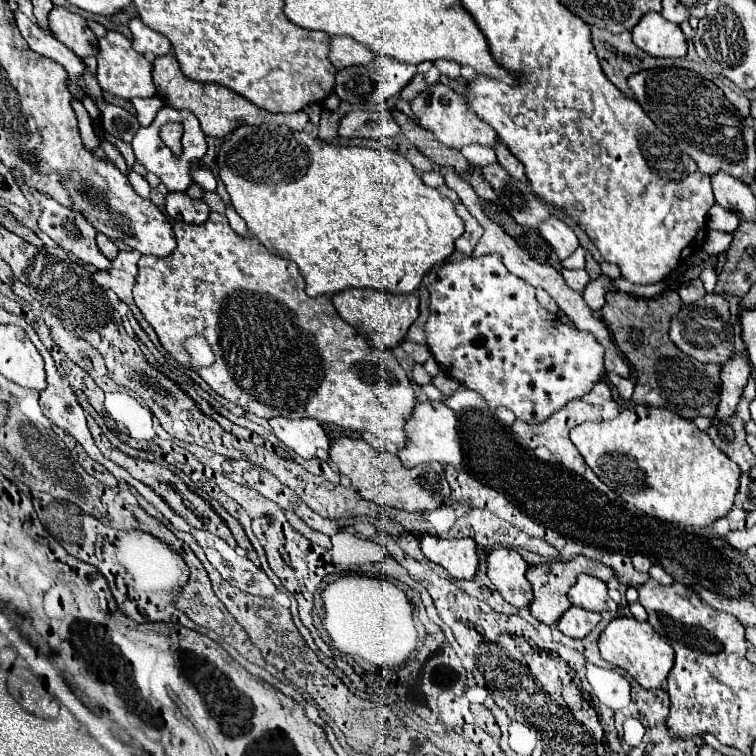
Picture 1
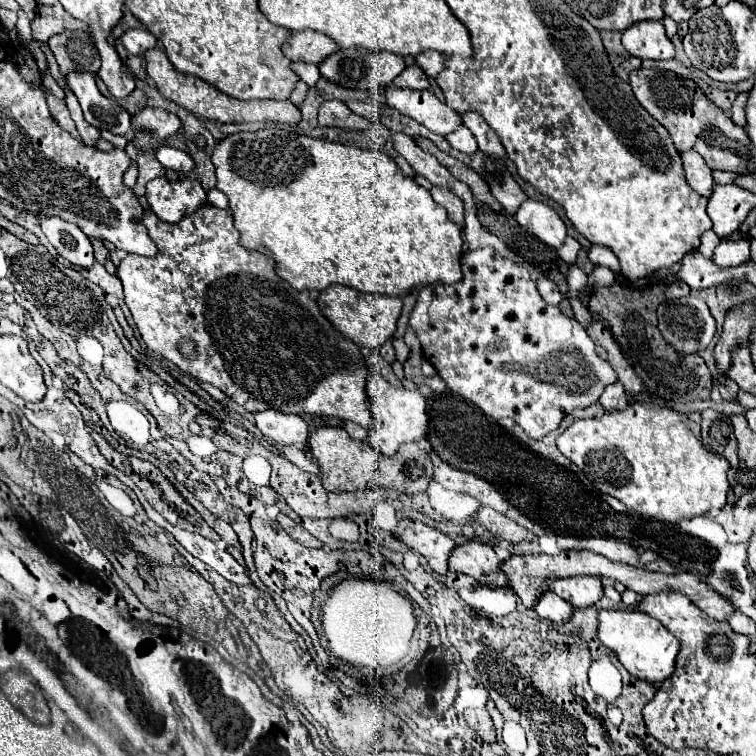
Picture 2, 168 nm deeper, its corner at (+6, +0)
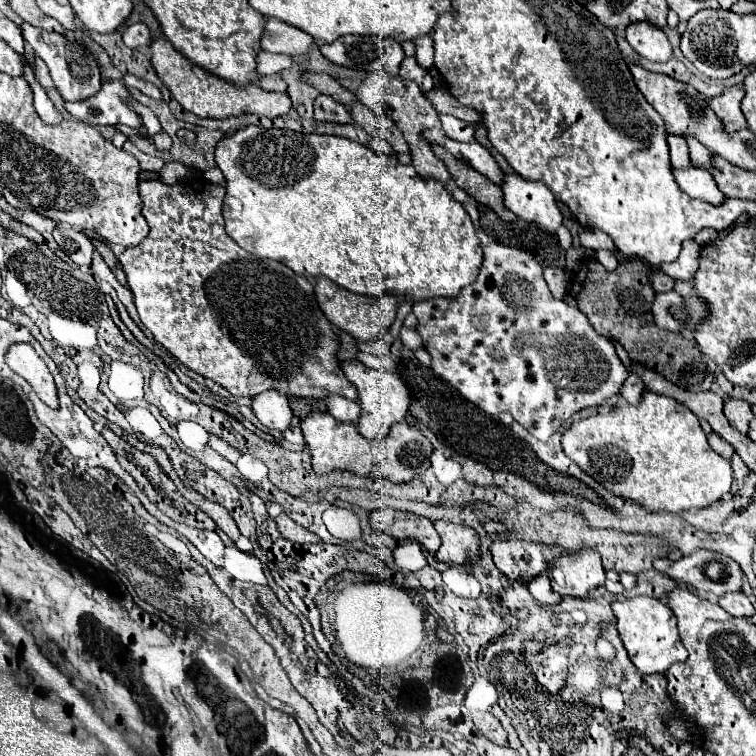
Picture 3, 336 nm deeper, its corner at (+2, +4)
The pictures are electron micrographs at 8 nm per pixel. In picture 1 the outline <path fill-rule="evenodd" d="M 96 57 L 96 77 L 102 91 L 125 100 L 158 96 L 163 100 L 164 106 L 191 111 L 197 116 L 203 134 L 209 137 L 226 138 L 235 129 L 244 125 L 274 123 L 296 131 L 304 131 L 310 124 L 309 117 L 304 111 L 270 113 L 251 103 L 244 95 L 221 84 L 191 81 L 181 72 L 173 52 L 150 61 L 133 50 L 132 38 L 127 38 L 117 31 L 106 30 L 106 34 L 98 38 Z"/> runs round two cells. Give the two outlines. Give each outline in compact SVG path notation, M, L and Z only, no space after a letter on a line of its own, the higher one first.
M106 30L106 34L98 38L96 57L96 77L102 91L125 100L156 96L152 81L152 62L133 50L132 38L127 38L117 31Z
M173 52L162 57L156 57L152 62L152 81L156 96L163 100L164 106L191 111L197 116L204 135L209 137L226 138L231 132L244 125L262 125L274 123L285 125L296 131L304 131L310 124L309 117L304 111L296 113L270 113L254 105L244 95L217 83L198 83L191 81L181 72L179 62Z

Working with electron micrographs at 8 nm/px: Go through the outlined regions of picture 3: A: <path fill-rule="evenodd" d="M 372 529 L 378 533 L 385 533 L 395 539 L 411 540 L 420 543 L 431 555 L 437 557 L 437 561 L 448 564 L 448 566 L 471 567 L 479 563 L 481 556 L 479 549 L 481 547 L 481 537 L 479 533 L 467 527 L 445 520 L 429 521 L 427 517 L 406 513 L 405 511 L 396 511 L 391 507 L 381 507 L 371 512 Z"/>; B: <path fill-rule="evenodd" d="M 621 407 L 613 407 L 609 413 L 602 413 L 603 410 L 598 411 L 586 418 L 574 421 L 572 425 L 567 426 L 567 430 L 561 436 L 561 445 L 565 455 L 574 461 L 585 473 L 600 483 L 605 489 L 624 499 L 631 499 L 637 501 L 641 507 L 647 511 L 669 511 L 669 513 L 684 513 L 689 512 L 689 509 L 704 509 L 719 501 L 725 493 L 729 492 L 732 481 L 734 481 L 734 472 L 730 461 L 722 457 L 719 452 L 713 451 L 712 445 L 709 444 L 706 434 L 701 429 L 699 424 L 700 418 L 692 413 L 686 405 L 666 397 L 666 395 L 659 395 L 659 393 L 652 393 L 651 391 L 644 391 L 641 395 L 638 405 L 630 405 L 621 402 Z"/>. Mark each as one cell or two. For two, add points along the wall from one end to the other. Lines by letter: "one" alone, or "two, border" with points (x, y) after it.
A: two, border (434, 522), (433, 526), (440, 538), (435, 554)
B: one

